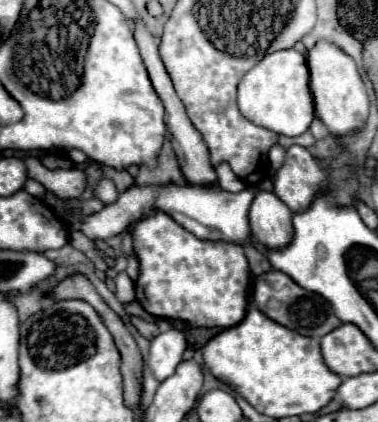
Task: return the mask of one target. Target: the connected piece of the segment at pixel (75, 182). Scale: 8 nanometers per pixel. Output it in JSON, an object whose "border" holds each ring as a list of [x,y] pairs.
{"border":[[[26,156],[24,164],[30,178],[60,198],[78,198],[86,186],[86,176],[78,168],[48,170],[36,156]]]}

